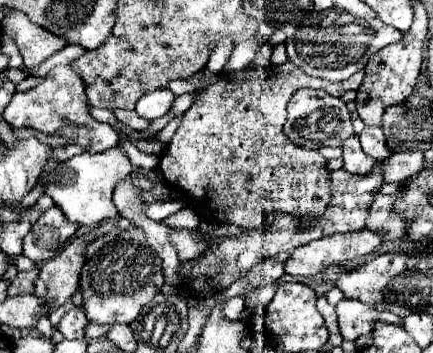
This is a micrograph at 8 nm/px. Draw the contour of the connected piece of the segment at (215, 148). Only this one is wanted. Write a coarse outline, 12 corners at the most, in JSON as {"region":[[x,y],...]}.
{"region":[[294,63],[218,73],[158,171],[208,223],[322,215],[328,159],[284,133]]}

